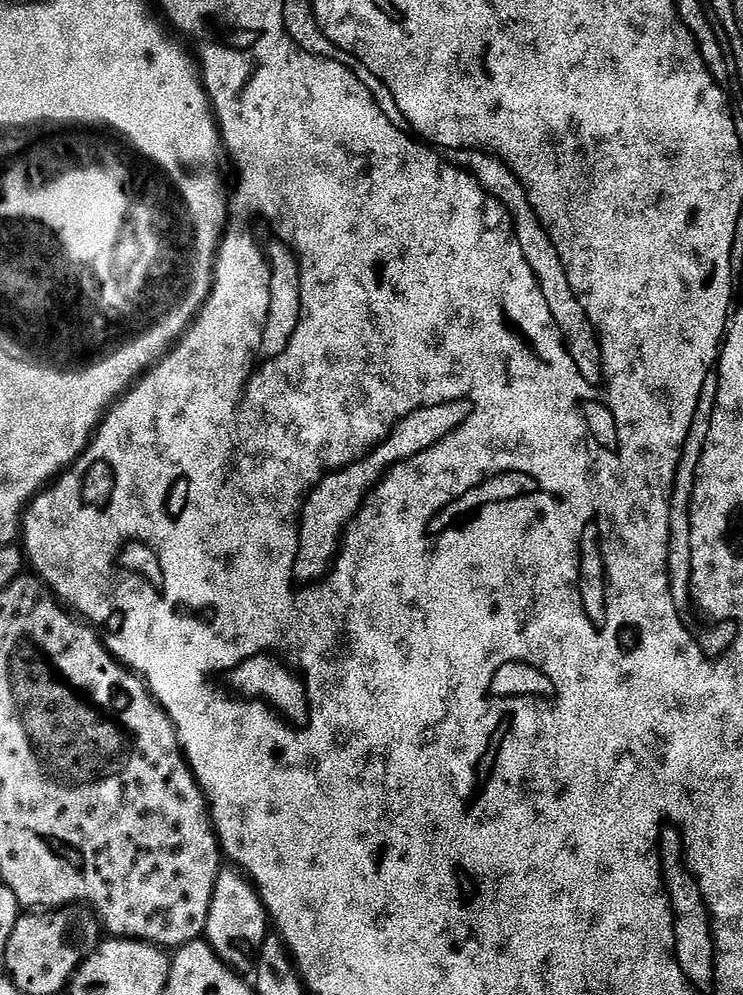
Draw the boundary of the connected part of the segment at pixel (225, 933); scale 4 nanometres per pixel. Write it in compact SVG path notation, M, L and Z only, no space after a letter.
M224 866L220 869L220 877L214 886L214 898L210 902L210 914L208 915L208 931L206 939L212 948L219 953L224 960L233 966L240 966L244 956L251 957L264 944L265 938L270 934L270 917L267 908L264 907L264 899L256 890L256 885L241 869L235 866Z

